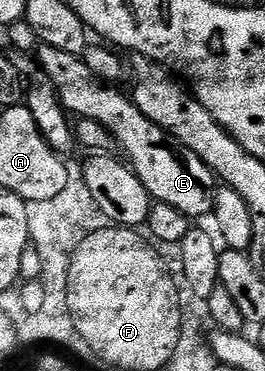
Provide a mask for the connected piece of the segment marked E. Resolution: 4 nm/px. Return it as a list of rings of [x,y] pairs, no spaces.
[[[40,45],[37,60],[56,88],[56,95],[66,112],[71,115],[76,113],[76,118],[105,127],[112,142],[123,148],[122,156],[129,162],[137,179],[147,188],[151,199],[160,205],[173,207],[192,219],[203,217],[206,213],[208,216],[214,210],[217,178],[210,167],[200,157],[193,155],[189,147],[180,145],[161,127],[157,127],[157,123],[145,119],[128,94],[126,97],[119,87],[93,75],[86,60],[69,55],[69,51],[57,51],[57,47]]]

